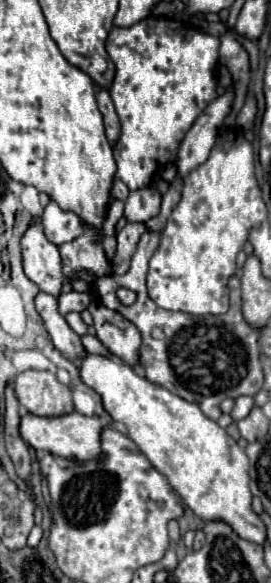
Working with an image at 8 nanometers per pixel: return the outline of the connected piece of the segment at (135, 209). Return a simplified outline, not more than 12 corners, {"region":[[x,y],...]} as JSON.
{"region":[[153,187],[131,191],[125,201],[129,223],[147,223],[161,207]]}

